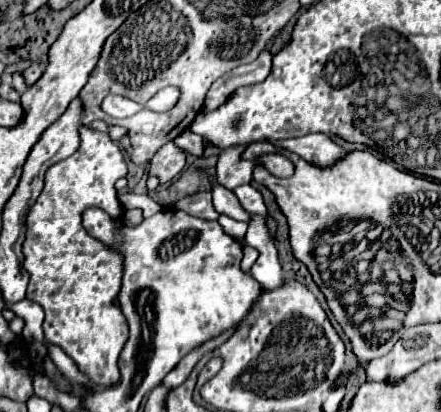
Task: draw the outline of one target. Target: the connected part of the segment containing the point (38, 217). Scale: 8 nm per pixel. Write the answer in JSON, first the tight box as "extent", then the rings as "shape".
{"extent":[24,126,128,388],"shape":[[[88,126],[80,128],[80,148],[66,160],[54,164],[46,172],[46,182],[40,198],[30,208],[26,218],[26,240],[24,240],[24,258],[26,258],[26,272],[30,274],[30,284],[26,298],[38,302],[44,308],[44,338],[50,344],[60,346],[76,364],[78,368],[90,376],[96,386],[110,388],[120,382],[120,368],[118,358],[128,340],[128,324],[126,318],[116,302],[120,290],[120,276],[122,276],[122,260],[120,254],[112,252],[96,238],[92,238],[80,226],[80,216],[86,208],[98,206],[106,210],[112,218],[122,218],[122,206],[116,196],[116,180],[128,174],[128,166],[124,162],[122,150],[118,144],[112,142],[108,132],[98,132]]]}

